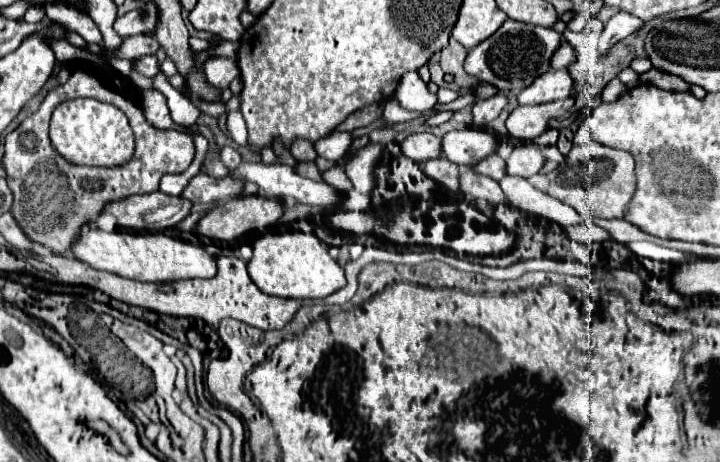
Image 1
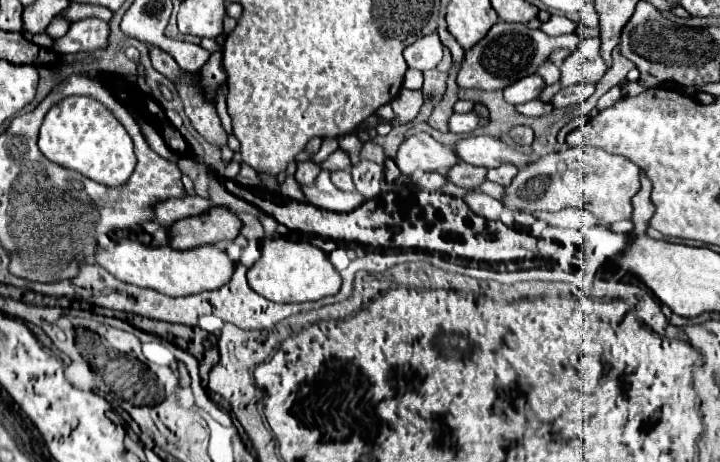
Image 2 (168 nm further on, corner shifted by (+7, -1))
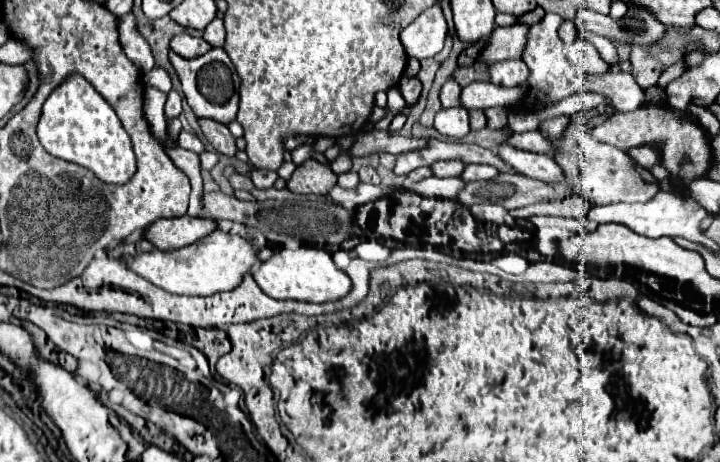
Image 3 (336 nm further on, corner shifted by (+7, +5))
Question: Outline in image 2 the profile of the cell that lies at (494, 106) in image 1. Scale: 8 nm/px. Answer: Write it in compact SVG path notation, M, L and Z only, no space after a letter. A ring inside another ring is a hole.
M467 112L467 114L453 114L449 118L449 130L455 134L467 134L473 132L479 126L479 116L475 112Z

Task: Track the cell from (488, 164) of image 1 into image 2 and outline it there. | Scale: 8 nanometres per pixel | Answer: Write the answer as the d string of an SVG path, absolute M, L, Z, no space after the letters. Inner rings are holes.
M455 164L449 172L447 172L449 180L461 188L477 188L479 184L485 182L487 176L487 168L477 168L471 164Z

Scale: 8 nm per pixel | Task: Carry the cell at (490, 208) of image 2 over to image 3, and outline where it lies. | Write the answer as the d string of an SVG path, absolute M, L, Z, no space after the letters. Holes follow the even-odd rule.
M483 202L477 206L471 206L471 212L473 212L473 218L477 218L477 222L497 224L497 226L505 224L505 216L507 216L507 210L493 202Z

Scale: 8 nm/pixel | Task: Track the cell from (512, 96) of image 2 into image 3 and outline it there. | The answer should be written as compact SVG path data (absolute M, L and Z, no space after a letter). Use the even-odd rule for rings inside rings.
M501 60L489 64L489 78L497 86L519 86L529 76L523 60Z

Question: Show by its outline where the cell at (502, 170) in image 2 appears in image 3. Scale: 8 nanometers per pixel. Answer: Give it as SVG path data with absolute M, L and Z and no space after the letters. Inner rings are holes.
M467 164L463 174L461 174L461 180L465 182L473 182L473 180L489 180L489 178L495 178L499 174L497 168L493 166L485 166L485 164Z

